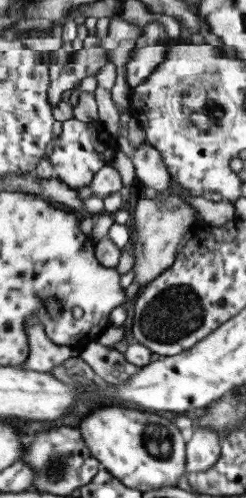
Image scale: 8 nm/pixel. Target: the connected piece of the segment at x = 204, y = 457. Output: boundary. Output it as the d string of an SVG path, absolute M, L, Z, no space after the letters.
M193 426L193 434L189 442L184 444L185 474L189 472L205 472L220 455L220 438L208 426Z

